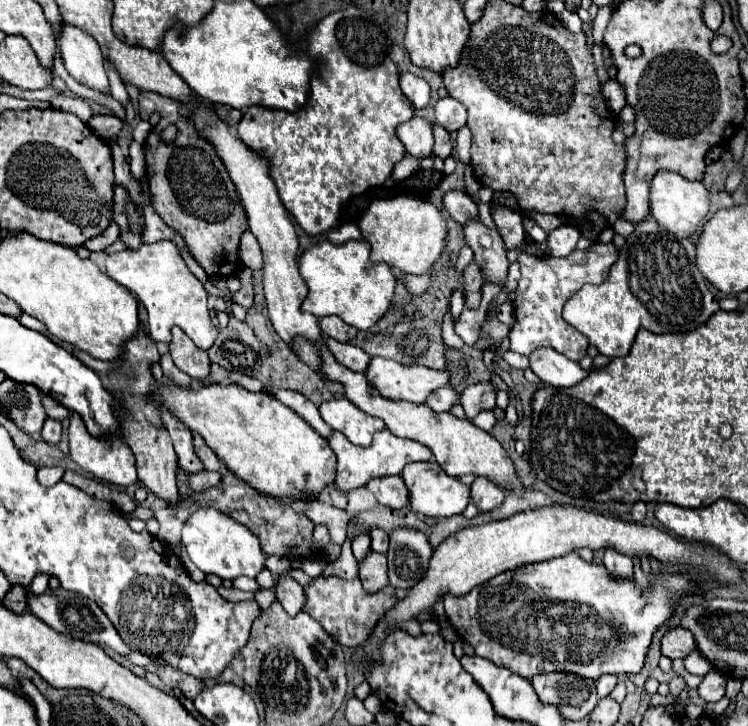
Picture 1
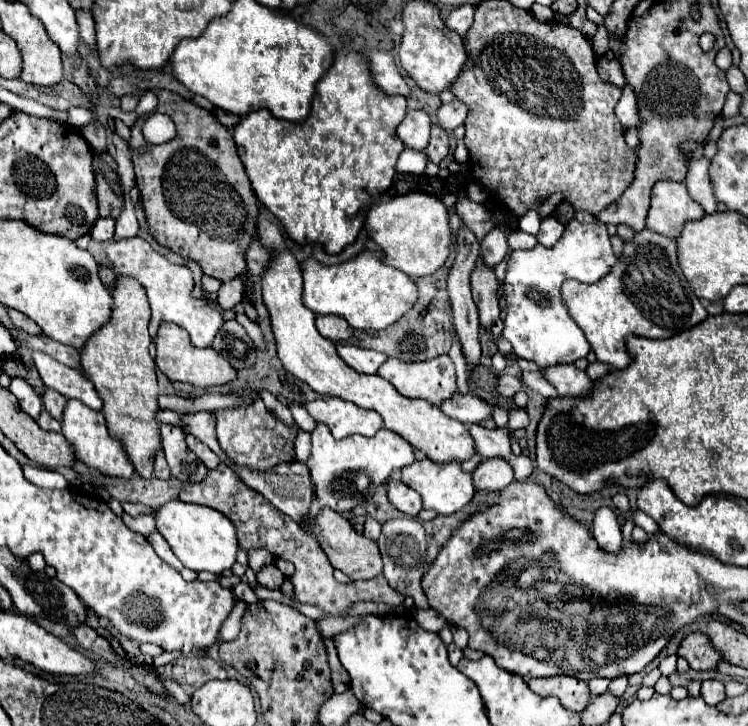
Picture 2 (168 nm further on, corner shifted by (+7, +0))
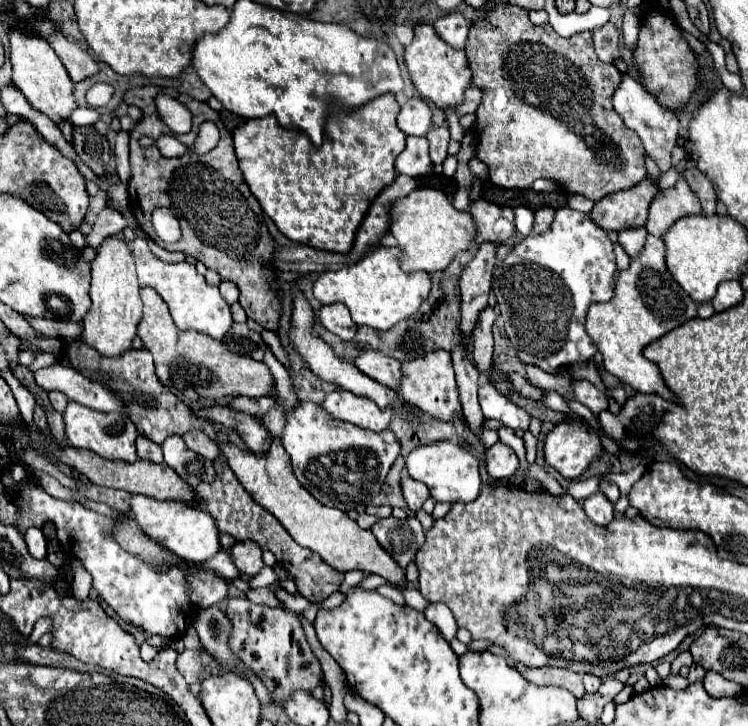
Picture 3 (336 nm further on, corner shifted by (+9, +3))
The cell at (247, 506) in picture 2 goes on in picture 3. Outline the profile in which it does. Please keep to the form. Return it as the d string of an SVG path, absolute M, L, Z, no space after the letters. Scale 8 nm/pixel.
M219 455L215 461L215 479L209 483L199 483L193 489L193 501L207 513L211 513L217 521L217 527L221 533L229 533L233 535L237 541L255 541L263 551L271 551L273 555L277 555L281 567L295 579L299 593L309 599L311 603L321 603L325 601L331 593L339 591L341 581L343 581L343 573L339 573L337 569L333 569L331 565L327 565L317 553L313 553L311 549L305 549L301 545L297 545L293 541L293 537L287 533L287 529L275 519L275 515L271 515L265 507L261 507L251 493L245 491L245 487L239 483L239 479L235 477L235 473L231 471L225 455Z

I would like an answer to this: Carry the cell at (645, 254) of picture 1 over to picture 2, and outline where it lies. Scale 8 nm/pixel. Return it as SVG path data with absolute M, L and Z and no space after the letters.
M649 228L637 232L631 242L625 242L623 256L599 282L581 284L567 280L563 284L563 298L569 314L585 332L597 360L611 364L615 370L631 364L627 336L671 338L707 318L701 300L693 294L677 264L675 242L653 234Z

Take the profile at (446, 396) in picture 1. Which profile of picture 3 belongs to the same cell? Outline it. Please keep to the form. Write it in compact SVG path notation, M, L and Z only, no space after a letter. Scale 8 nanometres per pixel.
M481 377L481 383L479 383L479 403L481 403L485 419L497 419L503 425L509 425L513 429L523 429L523 431L529 427L531 417L523 409L513 405L507 397L503 397L483 377Z

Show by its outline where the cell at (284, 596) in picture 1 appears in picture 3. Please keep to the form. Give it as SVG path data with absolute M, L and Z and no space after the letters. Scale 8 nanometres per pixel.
M251 541L237 543L229 553L233 555L233 561L235 561L237 569L245 577L255 577L265 567L263 551L261 551L261 547L257 547L257 543L251 543Z

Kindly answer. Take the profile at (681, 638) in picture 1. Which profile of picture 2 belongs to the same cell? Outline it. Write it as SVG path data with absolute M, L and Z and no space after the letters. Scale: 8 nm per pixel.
M703 632L689 634L679 646L679 656L683 656L693 670L715 670L723 660L723 654L709 644Z

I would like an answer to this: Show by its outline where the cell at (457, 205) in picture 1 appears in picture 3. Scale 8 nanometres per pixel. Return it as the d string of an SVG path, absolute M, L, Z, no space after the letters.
M485 199L471 201L471 215L477 227L475 243L491 241L495 245L515 245L515 219L513 209L497 207Z

